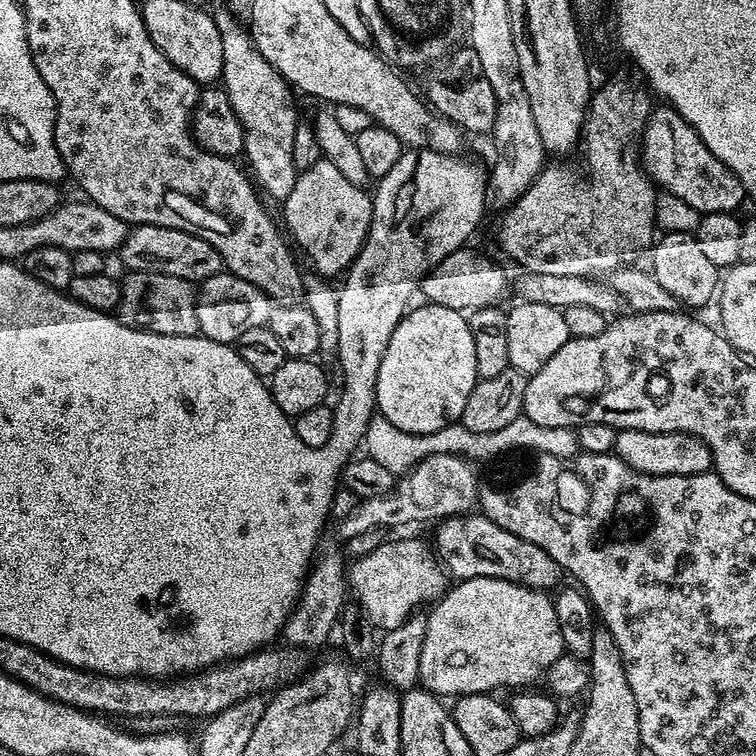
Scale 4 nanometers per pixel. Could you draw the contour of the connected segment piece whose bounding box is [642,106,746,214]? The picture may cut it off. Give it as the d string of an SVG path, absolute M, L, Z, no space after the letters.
M670 106L656 108L644 122L642 133L642 163L644 171L657 189L682 198L701 214L709 212L735 213L740 203L745 203L746 193L742 182L702 142L702 138Z

